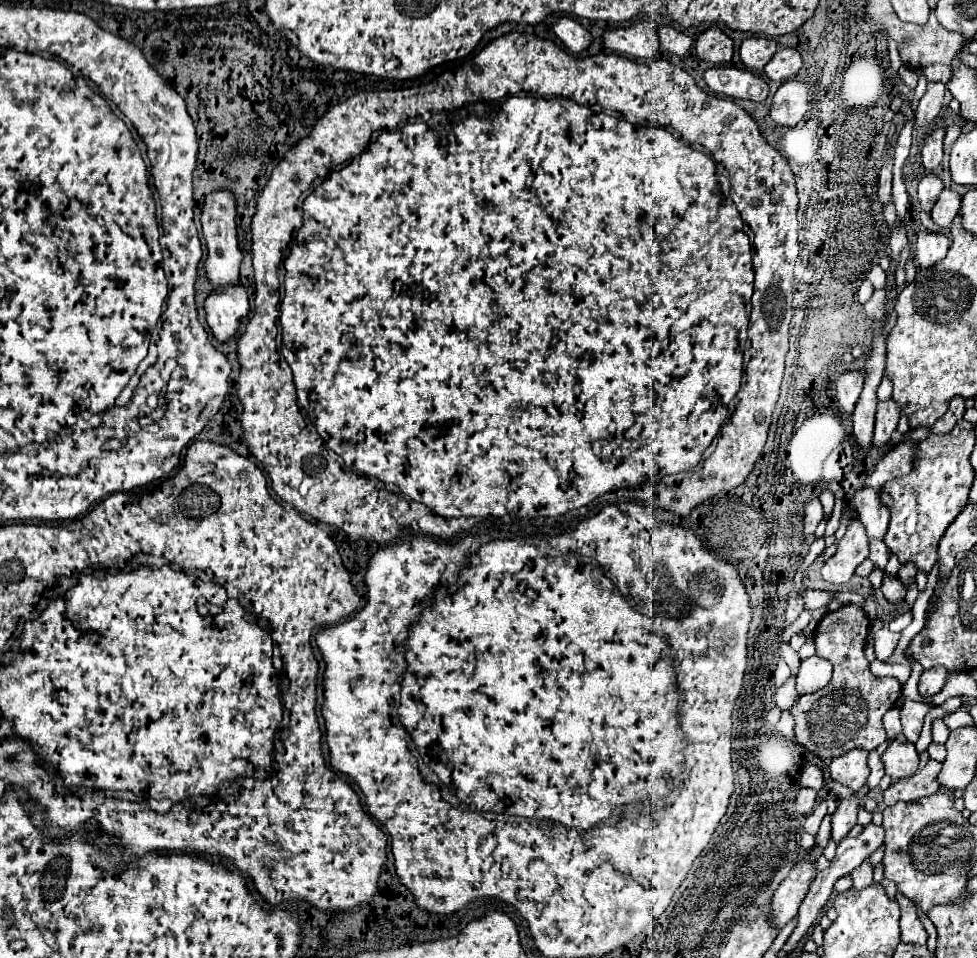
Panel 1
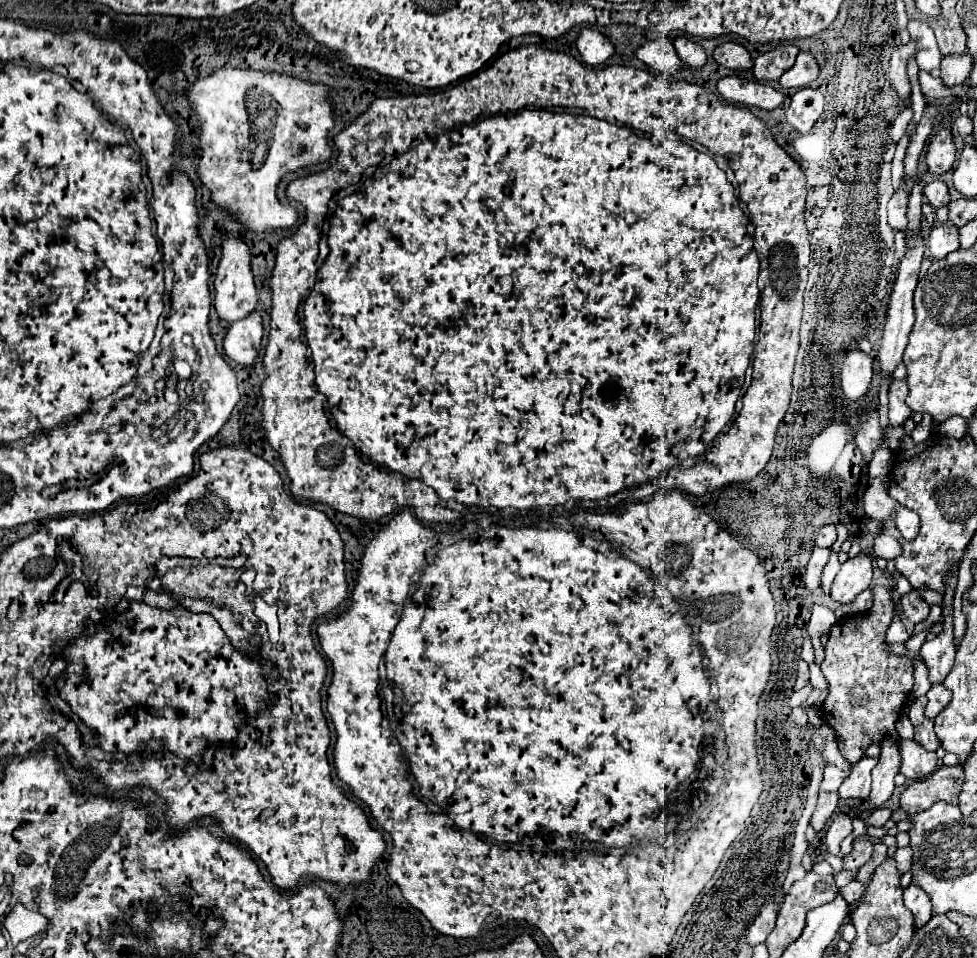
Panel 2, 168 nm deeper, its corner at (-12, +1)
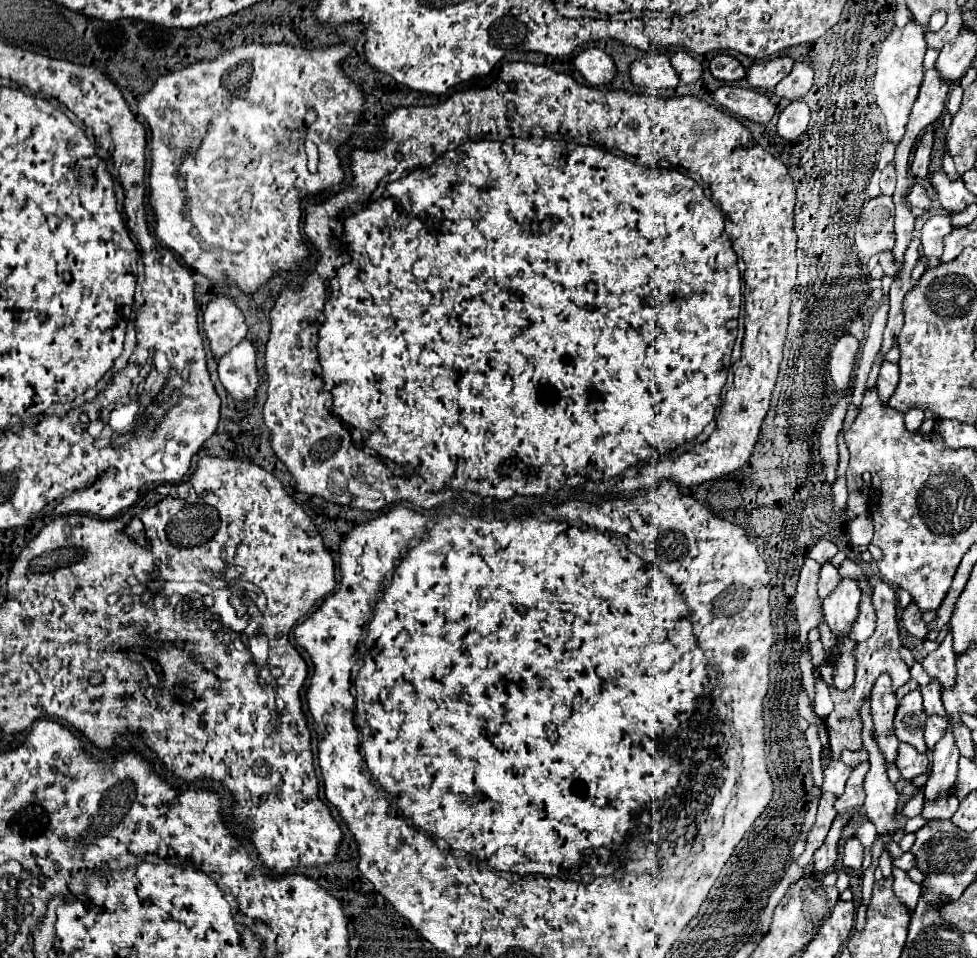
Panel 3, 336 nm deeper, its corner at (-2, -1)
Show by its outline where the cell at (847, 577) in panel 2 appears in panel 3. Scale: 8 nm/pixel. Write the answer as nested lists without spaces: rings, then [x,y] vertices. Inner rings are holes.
[[[842,578],[840,586],[832,592],[832,596],[828,596],[822,602],[824,620],[834,636],[844,638],[850,634],[852,624],[856,622],[858,616],[860,596],[862,592],[858,588],[858,582],[852,578]]]

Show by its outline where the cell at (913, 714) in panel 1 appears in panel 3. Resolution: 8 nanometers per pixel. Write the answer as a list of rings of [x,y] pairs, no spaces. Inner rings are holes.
[[[914,690],[906,694],[896,710],[894,718],[894,734],[900,742],[912,744],[918,752],[926,752],[926,742],[924,742],[924,722],[926,714],[922,708],[922,694],[920,690]]]

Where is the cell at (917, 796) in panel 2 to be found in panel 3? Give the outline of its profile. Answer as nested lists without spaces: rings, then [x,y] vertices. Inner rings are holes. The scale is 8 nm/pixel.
[[[946,792],[942,794],[936,802],[926,802],[924,804],[924,810],[922,810],[922,816],[926,820],[950,820],[952,814],[958,810],[958,798],[952,794],[952,792]]]

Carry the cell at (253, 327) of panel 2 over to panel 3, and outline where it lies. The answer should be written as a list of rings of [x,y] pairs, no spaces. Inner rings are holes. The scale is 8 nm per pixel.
[[[244,340],[234,346],[224,358],[218,360],[218,376],[226,392],[236,402],[246,402],[256,396],[258,372],[256,372],[256,350],[252,342]]]

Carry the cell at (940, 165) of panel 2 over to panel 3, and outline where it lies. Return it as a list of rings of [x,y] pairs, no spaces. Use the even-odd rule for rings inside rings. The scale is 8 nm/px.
[[[928,130],[922,134],[916,150],[914,150],[914,160],[912,160],[912,174],[916,178],[926,178],[928,176],[928,166],[930,166],[930,154],[934,146],[934,134]]]

